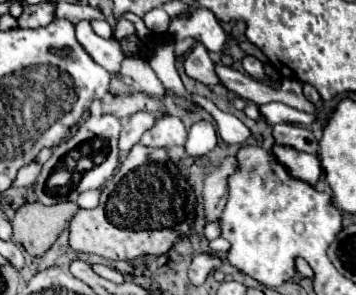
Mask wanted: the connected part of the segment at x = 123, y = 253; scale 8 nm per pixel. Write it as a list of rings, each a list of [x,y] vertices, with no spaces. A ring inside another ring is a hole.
[[[104,189],[98,207],[78,209],[76,215],[72,217],[72,221],[68,225],[68,243],[74,251],[94,253],[94,255],[100,255],[106,259],[116,259],[116,261],[132,261],[132,259],[138,259],[144,255],[154,255],[154,257],[166,255],[174,247],[174,243],[186,235],[186,233],[180,233],[176,229],[138,229],[138,231],[134,231],[134,229],[116,227],[108,219],[106,201],[108,201],[108,193]]]

